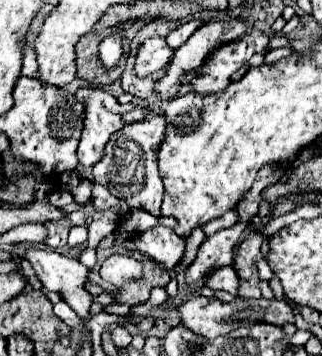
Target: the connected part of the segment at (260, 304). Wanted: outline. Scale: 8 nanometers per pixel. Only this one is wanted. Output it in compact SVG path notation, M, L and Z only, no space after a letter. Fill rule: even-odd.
M192 297L180 305L180 321L182 325L188 325L188 329L200 337L214 339L220 335L230 333L232 329L238 329L242 323L244 325L256 325L256 323L272 323L282 327L284 321L294 321L294 313L286 301L276 301L276 299L234 299L232 303L220 303L218 299L206 299L206 297Z

